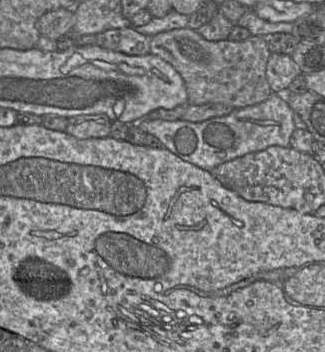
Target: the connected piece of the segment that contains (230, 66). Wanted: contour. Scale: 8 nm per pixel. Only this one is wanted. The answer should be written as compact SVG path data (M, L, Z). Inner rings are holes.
M189 27L173 29L151 38L150 53L162 58L177 70L185 82L188 103L192 105L219 103L239 109L261 103L273 93L266 78L266 65L271 52L267 38L261 36L251 35L244 41L209 41Z

